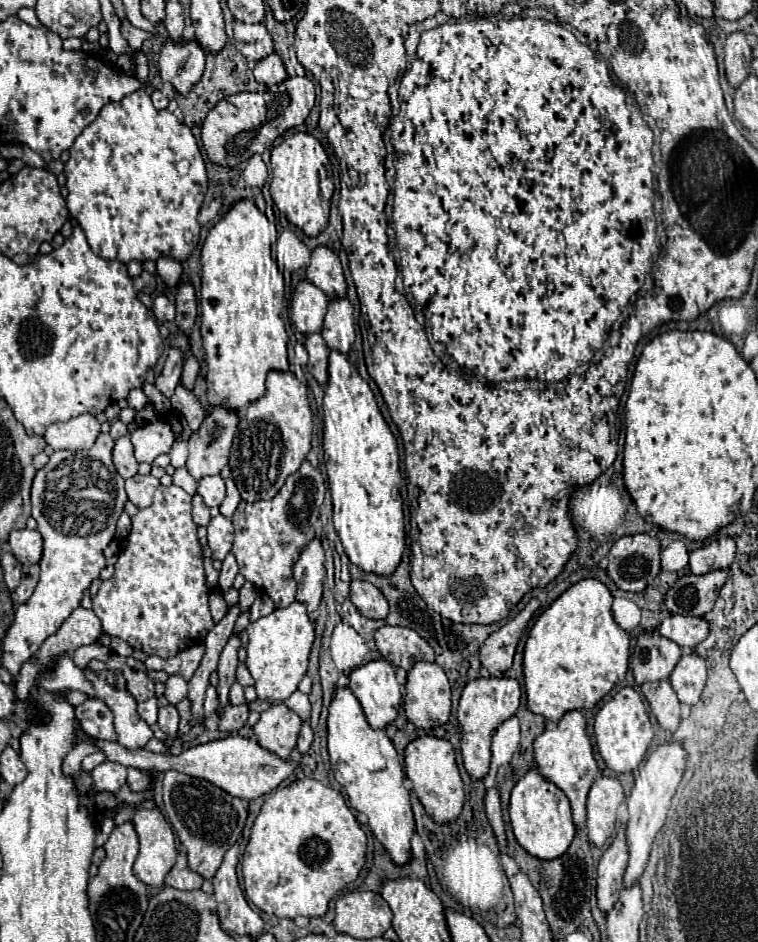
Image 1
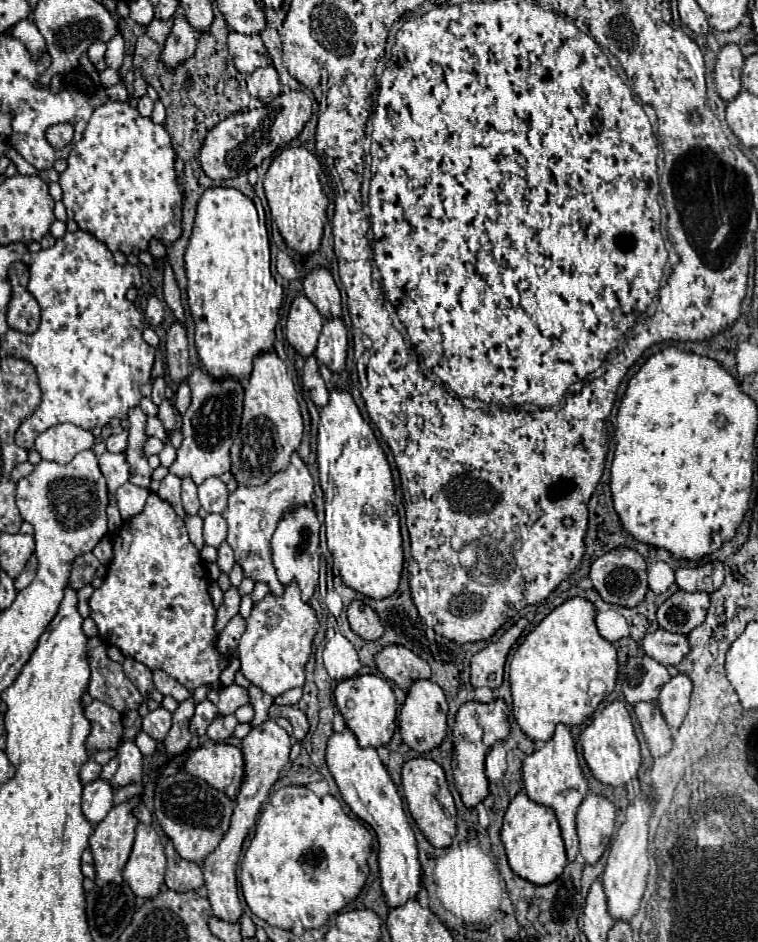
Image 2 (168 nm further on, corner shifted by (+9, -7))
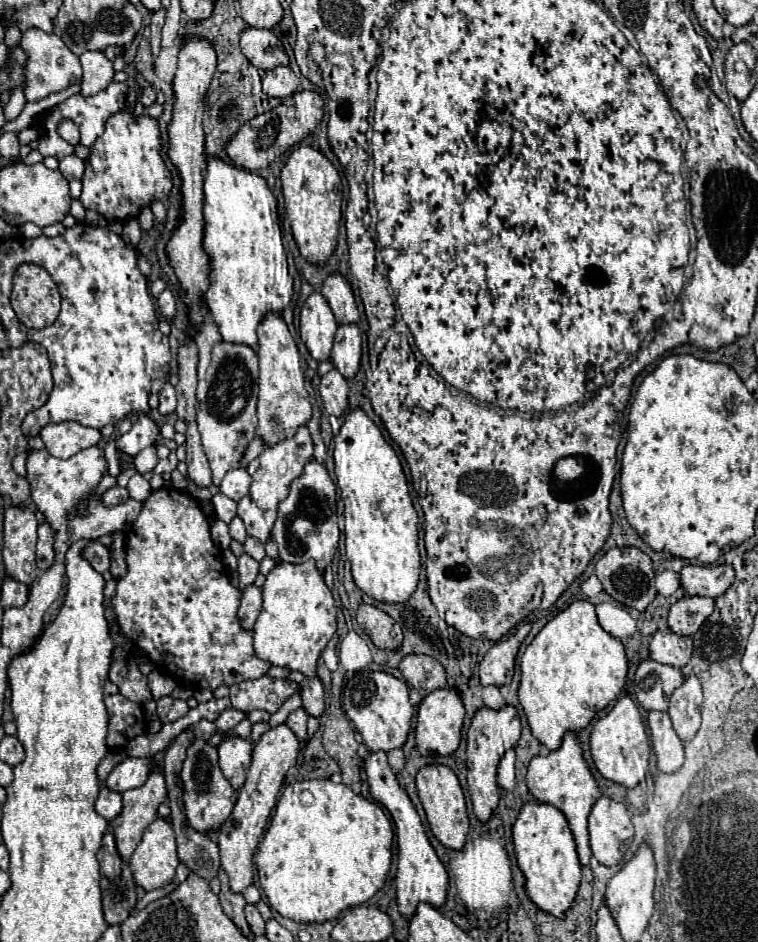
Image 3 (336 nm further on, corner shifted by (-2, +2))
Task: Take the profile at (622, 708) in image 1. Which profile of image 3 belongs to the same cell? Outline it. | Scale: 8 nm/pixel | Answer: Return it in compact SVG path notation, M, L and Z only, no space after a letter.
M622 697L616 701L616 705L596 721L590 737L590 751L596 769L610 781L620 783L624 787L636 787L646 771L648 771L648 759L650 759L650 743L648 735L640 717L640 711L636 703L630 697Z

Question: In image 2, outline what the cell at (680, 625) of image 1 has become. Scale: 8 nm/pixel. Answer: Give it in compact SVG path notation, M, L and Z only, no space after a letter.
M659 628L643 638L643 652L663 666L677 666L689 652L689 642L683 634L671 634Z

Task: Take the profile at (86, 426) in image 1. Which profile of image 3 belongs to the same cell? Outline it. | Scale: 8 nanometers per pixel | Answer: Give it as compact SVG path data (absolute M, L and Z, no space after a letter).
M64 421L56 425L46 425L40 431L46 451L58 459L70 459L82 449L88 449L100 441L100 431L84 427L78 421Z

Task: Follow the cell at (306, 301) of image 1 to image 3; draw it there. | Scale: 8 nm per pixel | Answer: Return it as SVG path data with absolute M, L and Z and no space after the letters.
M314 291L300 311L300 337L316 361L326 361L330 357L336 327L338 323L326 299L322 293Z

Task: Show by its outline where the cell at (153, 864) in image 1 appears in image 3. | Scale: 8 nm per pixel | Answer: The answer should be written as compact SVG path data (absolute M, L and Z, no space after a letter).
M158 817L146 827L144 837L130 859L134 881L146 891L158 889L174 879L178 863L174 831Z

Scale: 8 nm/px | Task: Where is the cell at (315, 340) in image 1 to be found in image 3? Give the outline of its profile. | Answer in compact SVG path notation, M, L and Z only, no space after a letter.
M332 369L320 377L320 395L326 411L340 417L348 407L348 381L336 369Z

